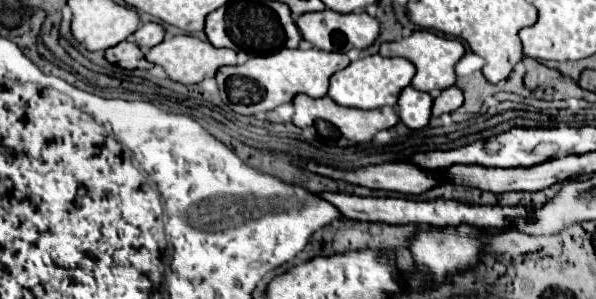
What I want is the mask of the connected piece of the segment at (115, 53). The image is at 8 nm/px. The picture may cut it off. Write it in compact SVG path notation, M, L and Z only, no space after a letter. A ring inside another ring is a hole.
M124 40L124 42L120 42L120 44L112 46L112 48L108 48L106 50L106 60L110 64L118 64L124 70L136 70L136 68L144 70L144 68L152 66L150 62L146 62L146 58L140 52L140 48L134 42L128 42L128 40Z

